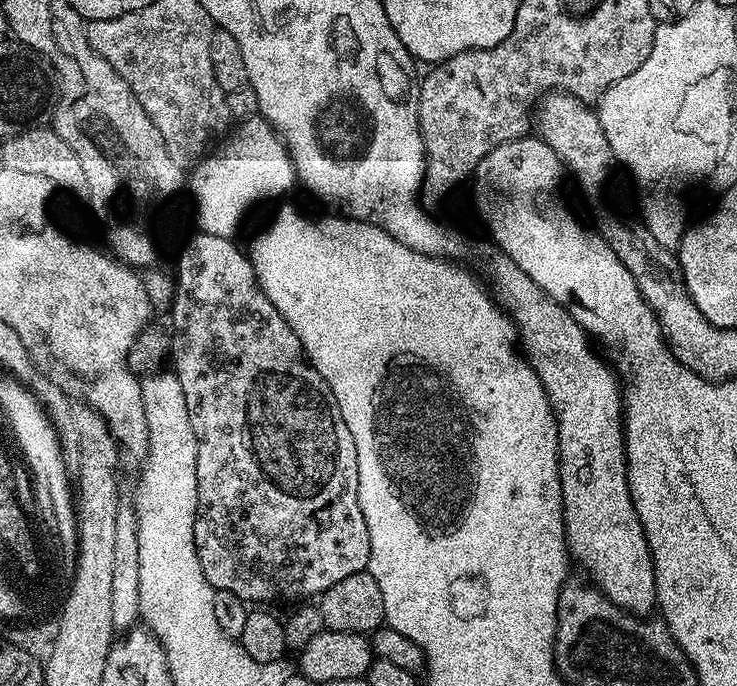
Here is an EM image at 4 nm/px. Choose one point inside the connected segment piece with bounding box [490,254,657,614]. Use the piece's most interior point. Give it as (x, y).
(604, 534)

